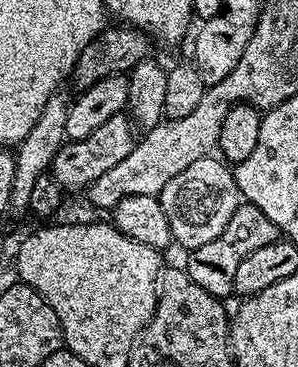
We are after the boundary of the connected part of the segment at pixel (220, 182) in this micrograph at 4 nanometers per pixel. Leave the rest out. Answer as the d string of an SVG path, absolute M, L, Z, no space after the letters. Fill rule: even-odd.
M210 157L194 161L179 177L171 177L171 181L163 185L159 198L163 213L167 213L167 225L171 225L173 243L190 252L223 233L237 208L239 192L232 170L220 158Z

